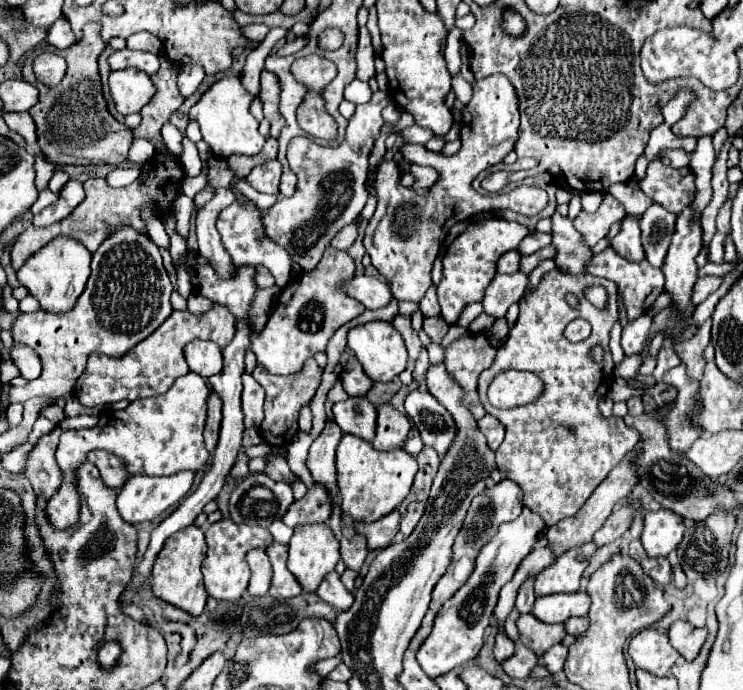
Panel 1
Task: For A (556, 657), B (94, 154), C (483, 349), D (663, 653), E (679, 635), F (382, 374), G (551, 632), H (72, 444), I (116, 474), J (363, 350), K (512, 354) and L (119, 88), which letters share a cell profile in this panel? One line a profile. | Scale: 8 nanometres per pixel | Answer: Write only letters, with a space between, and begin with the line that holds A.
A
B
C
D
E
F J
G
H
I
K
L

